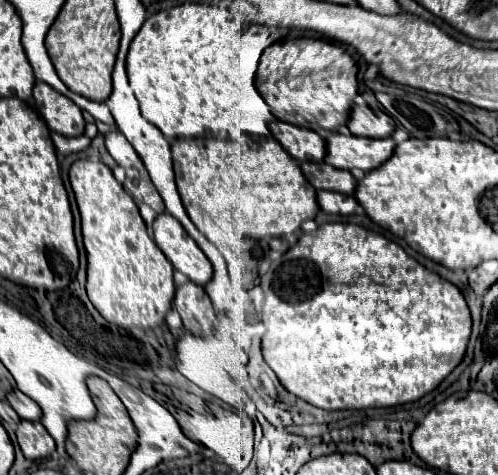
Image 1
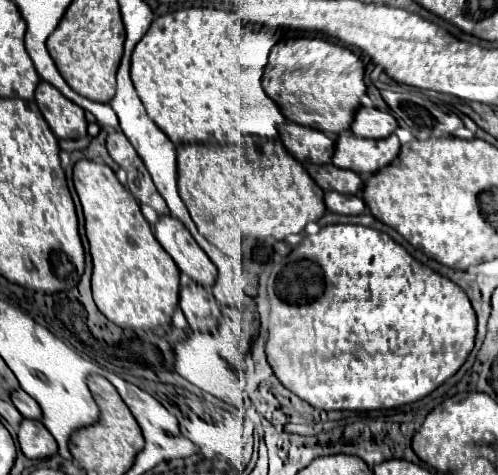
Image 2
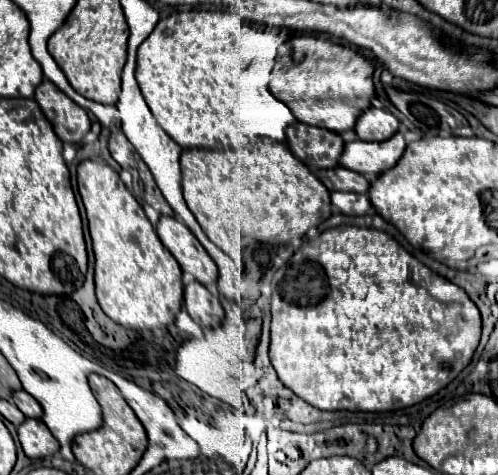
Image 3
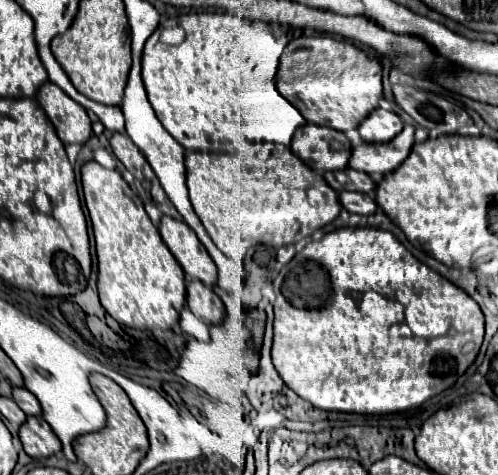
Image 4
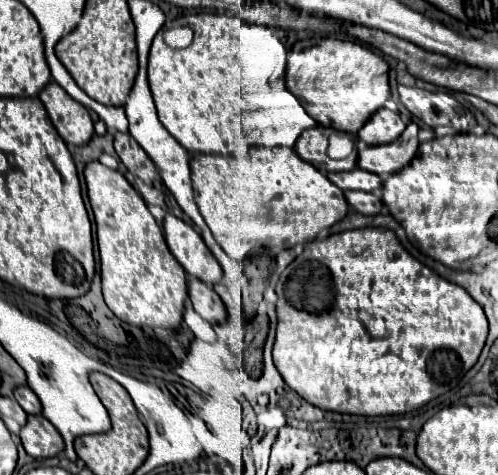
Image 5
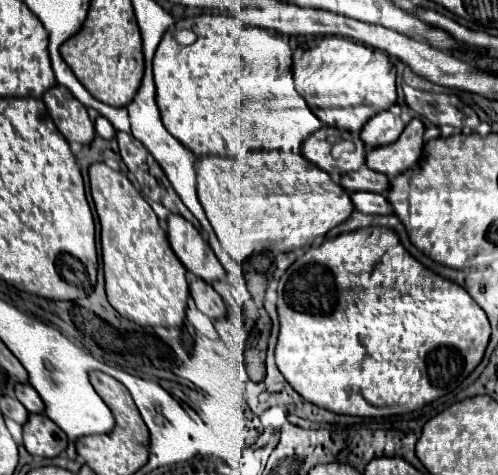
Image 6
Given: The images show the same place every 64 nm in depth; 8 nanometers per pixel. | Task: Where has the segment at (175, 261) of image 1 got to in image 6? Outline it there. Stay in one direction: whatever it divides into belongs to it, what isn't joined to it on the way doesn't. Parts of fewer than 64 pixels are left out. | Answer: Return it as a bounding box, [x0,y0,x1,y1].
[168,214,224,284]

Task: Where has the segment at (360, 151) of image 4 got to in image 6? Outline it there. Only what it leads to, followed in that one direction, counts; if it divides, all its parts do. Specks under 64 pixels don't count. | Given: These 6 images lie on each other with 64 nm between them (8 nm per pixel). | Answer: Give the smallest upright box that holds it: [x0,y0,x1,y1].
[368,118,424,176]

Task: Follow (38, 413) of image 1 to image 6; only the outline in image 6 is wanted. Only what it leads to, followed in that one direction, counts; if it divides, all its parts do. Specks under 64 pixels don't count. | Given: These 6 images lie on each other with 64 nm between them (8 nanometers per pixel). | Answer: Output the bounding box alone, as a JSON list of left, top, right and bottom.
[16,384,44,414]

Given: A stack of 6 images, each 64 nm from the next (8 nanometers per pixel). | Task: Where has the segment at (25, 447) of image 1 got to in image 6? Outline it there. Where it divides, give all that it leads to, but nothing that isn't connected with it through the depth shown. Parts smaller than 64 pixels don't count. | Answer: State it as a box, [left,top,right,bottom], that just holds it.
[24,414,66,458]

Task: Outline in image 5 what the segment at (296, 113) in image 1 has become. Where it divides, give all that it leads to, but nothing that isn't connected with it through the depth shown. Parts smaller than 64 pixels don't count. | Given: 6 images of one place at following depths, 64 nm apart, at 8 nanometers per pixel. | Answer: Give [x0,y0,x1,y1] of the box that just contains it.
[286,36,390,134]

